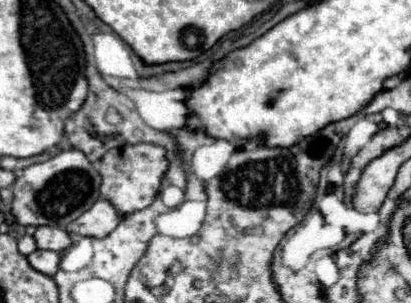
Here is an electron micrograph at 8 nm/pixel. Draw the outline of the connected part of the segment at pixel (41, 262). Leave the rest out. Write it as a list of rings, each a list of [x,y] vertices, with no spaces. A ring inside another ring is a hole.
[[[37,249],[35,253],[31,253],[27,257],[27,261],[29,261],[29,265],[33,269],[37,269],[39,273],[45,273],[49,277],[53,277],[57,273],[57,269],[59,269],[59,253],[55,253],[55,251]]]

